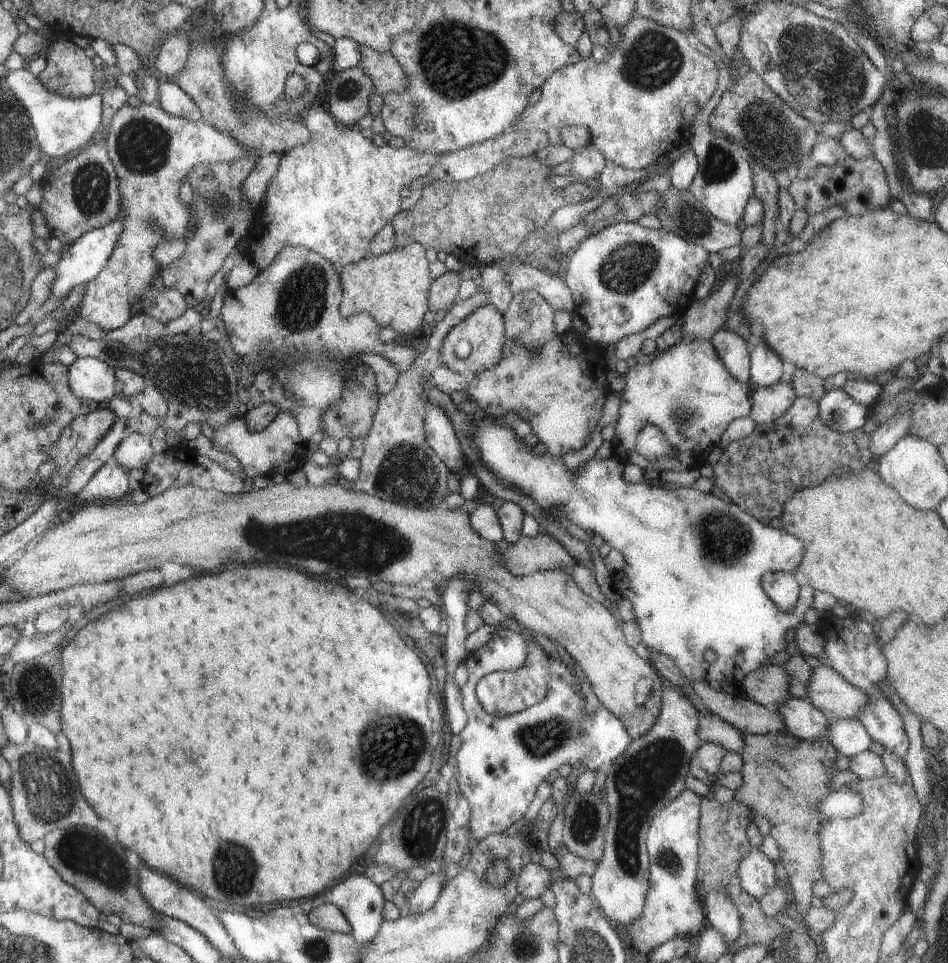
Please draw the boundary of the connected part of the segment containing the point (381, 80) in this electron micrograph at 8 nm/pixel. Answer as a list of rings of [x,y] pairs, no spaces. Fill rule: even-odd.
[[[361,45],[359,52],[361,58],[356,66],[369,76],[373,89],[381,96],[389,92],[403,94],[403,90],[407,88],[407,76],[390,52],[377,52]]]

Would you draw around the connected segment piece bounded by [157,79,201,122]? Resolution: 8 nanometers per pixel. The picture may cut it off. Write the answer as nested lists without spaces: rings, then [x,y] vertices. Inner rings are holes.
[[[172,79],[157,81],[157,106],[165,112],[184,118],[191,122],[201,119],[201,113],[197,105],[178,87]]]

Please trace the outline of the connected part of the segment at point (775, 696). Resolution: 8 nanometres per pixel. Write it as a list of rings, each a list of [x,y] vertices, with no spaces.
[[[763,665],[739,682],[741,696],[765,707],[775,708],[787,700],[787,672],[781,666]]]

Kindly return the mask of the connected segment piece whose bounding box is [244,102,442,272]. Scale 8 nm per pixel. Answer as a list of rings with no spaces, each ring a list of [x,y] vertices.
[[[321,102],[303,108],[301,117],[303,124],[311,129],[310,139],[303,146],[296,146],[281,154],[277,170],[269,180],[263,202],[244,239],[247,249],[245,256],[256,263],[259,271],[269,266],[281,248],[285,247],[312,250],[330,262],[335,272],[365,257],[371,238],[400,210],[399,190],[413,180],[424,177],[442,153],[417,152],[416,149],[405,147],[395,149],[388,144],[374,146],[361,135],[361,129],[335,124]]]

